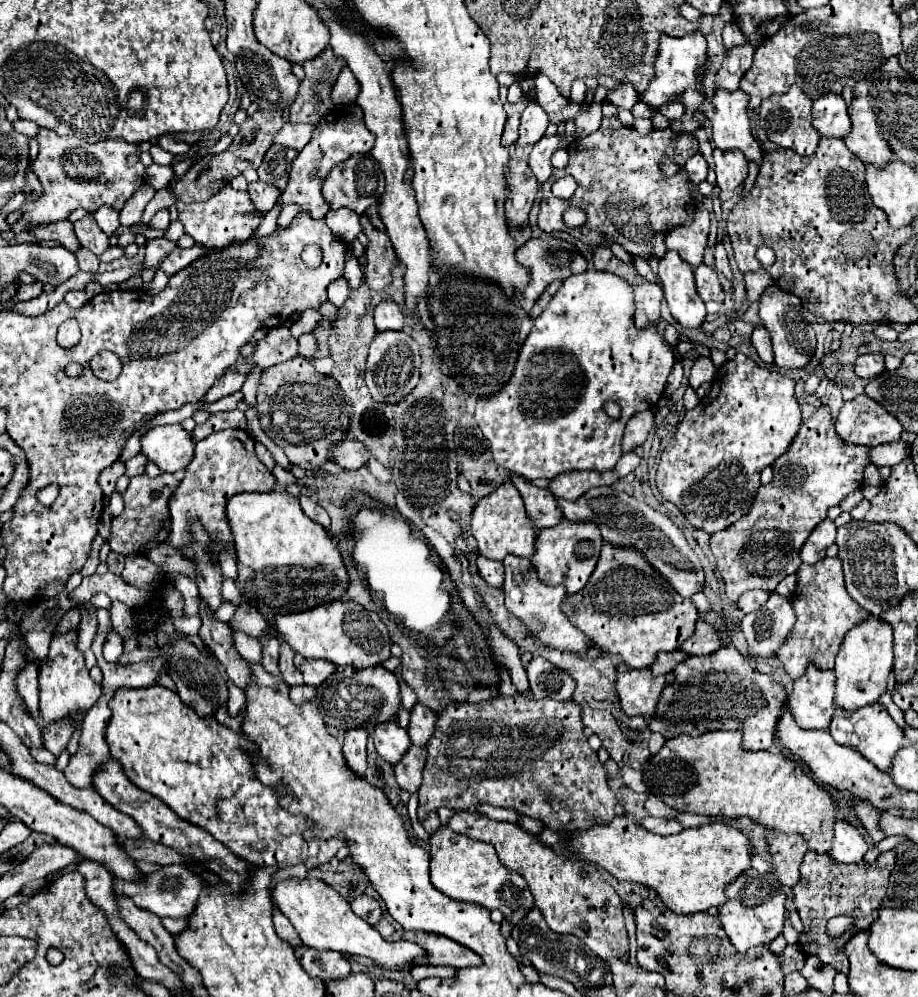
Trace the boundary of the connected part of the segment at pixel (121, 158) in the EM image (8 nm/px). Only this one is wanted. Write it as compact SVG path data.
M48 129L38 133L40 153L32 169L38 175L44 195L38 201L24 203L24 217L10 227L10 231L20 233L30 223L54 223L66 219L74 209L82 207L88 213L98 211L102 205L122 209L132 193L144 183L144 165L138 157L138 147L126 141L98 141L86 143L78 137L58 137Z

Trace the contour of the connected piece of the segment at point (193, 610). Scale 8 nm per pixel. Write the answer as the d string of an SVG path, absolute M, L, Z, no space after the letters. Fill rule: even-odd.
M165 573L169 582L177 588L184 599L184 615L186 617L195 616L199 612L200 600L198 598L199 591L196 583L188 576L179 573Z

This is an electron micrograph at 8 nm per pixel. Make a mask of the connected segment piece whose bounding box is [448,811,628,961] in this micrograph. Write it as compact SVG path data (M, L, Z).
M458 811L450 819L448 827L460 835L494 845L502 865L520 873L528 881L534 903L540 909L542 919L554 933L580 937L586 947L604 961L628 957L628 933L624 927L622 901L592 863L560 857L548 845L542 845L534 835L526 833L518 825L490 821L488 817L480 817L478 813Z

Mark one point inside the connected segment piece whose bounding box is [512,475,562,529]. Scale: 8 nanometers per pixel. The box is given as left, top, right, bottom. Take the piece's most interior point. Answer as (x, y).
(541, 507)

